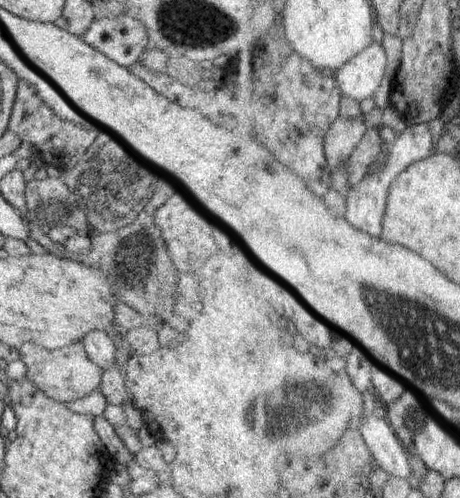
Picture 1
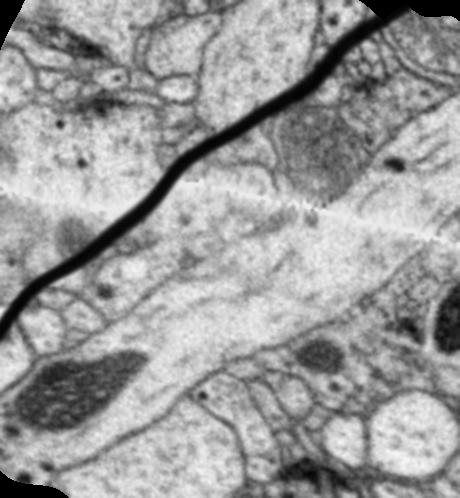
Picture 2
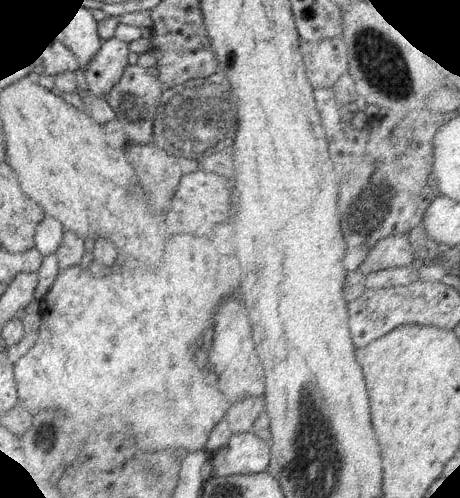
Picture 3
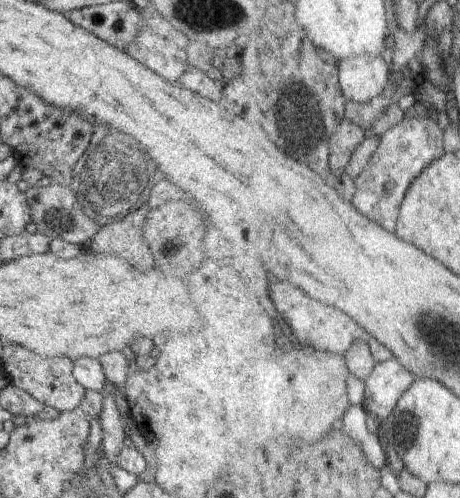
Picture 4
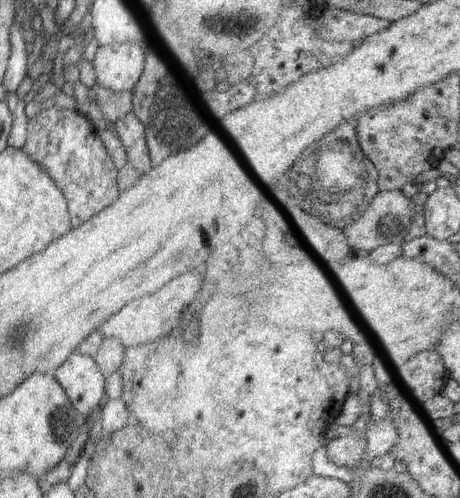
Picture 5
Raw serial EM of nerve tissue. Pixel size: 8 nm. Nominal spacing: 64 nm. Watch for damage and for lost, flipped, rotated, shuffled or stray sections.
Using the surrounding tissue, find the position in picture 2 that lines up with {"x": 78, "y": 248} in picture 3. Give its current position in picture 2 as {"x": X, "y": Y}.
{"x": 175, "y": 119}

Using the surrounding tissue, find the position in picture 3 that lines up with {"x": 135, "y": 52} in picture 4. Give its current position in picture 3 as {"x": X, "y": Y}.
{"x": 303, "y": 43}

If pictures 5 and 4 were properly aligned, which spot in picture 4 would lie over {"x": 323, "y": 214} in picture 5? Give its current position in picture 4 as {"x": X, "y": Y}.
{"x": 125, "y": 207}

